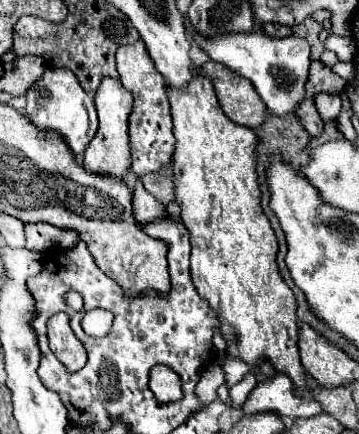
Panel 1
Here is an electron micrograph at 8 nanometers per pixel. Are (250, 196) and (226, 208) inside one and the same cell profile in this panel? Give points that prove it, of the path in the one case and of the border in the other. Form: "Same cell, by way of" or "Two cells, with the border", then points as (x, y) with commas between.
Same cell, by way of (238, 203)

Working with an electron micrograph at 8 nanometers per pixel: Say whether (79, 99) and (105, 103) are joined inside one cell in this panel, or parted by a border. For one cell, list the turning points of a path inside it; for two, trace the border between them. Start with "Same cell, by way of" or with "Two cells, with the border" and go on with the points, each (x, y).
Two cells, with the border (81, 161), (83, 161), (88, 144), (94, 139), (99, 128), (99, 118), (97, 117), (92, 94)

